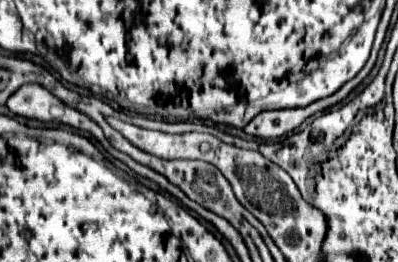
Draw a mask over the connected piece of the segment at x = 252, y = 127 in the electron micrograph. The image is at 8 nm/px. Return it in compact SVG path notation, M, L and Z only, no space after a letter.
M362 73L346 83L340 91L336 91L334 95L330 97L324 97L324 99L318 99L314 103L310 103L308 107L300 107L300 109L280 109L280 111L264 111L264 113L258 113L246 127L244 131L250 135L250 137L260 137L260 139L276 139L276 137L282 137L286 133L292 133L296 131L308 117L312 117L314 113L320 113L320 111L326 111L330 109L332 105L340 103L352 89L354 85L362 79Z

